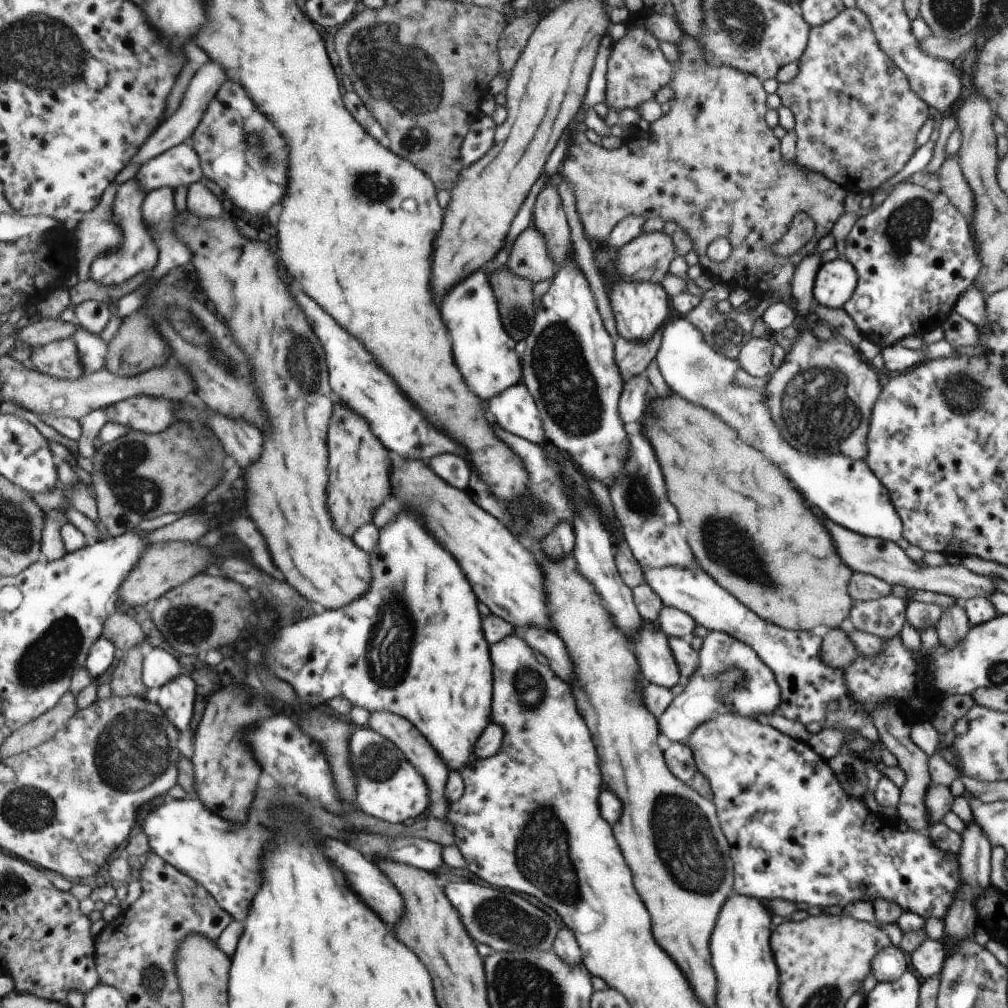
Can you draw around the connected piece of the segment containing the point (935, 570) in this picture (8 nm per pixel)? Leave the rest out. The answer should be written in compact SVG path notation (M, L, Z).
M819 514L825 527L831 532L834 547L837 549L839 558L843 564L847 565L854 573L867 573L873 575L887 584L899 584L909 590L924 590L950 596L957 603L964 602L970 598L988 597L995 591L994 578L989 576L979 576L963 565L952 566L945 563L943 566L929 567L921 563L915 563L909 559L894 541L886 541L875 537L867 537L859 533L851 532L850 529L843 528L842 525L835 524L834 521L827 519L823 514Z

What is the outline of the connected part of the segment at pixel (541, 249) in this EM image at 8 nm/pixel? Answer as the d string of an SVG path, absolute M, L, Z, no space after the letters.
M534 226L523 230L513 242L505 264L509 272L531 283L553 278L558 272L557 264L547 256L546 239Z

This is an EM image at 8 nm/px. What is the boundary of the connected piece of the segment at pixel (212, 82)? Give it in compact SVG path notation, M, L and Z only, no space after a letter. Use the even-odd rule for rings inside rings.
M209 62L209 64L201 66L199 72L195 74L195 78L191 80L191 86L189 86L189 90L187 90L187 94L185 94L185 100L183 100L181 108L173 114L173 118L169 118L165 124L161 124L161 126L157 128L155 136L151 136L151 140L147 140L147 144L143 144L143 152L139 152L139 156L135 156L135 160L132 160L132 162L135 162L135 164L145 164L145 162L149 162L151 158L157 158L157 156L161 156L163 152L171 150L173 146L179 146L181 142L189 140L189 138L193 136L193 132L197 130L197 126L201 124L201 120L203 120L203 116L205 116L205 112L207 112L211 100L217 96L217 92L221 90L221 86L223 86L225 82L227 82L227 74L225 74L225 68L223 68L221 64Z

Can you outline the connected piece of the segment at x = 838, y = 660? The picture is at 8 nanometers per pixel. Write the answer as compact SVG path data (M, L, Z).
M842 626L829 629L822 637L822 660L831 668L849 667L858 656L856 645Z

